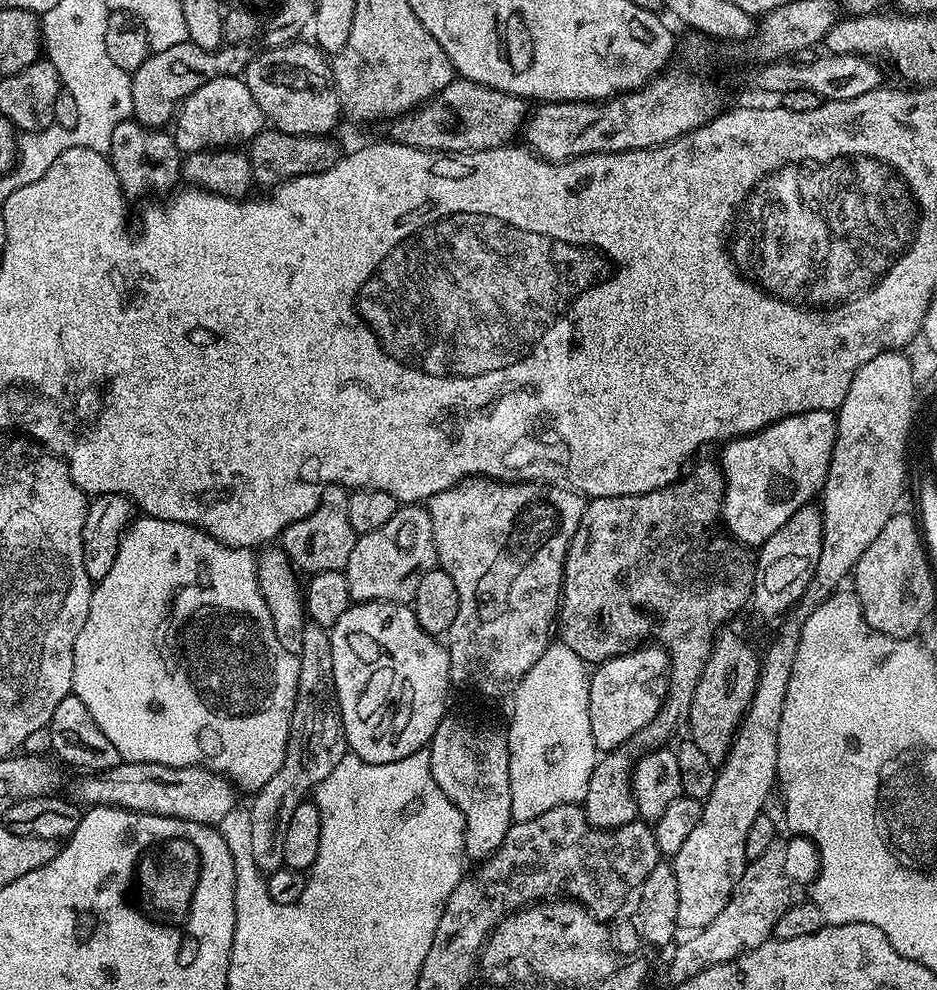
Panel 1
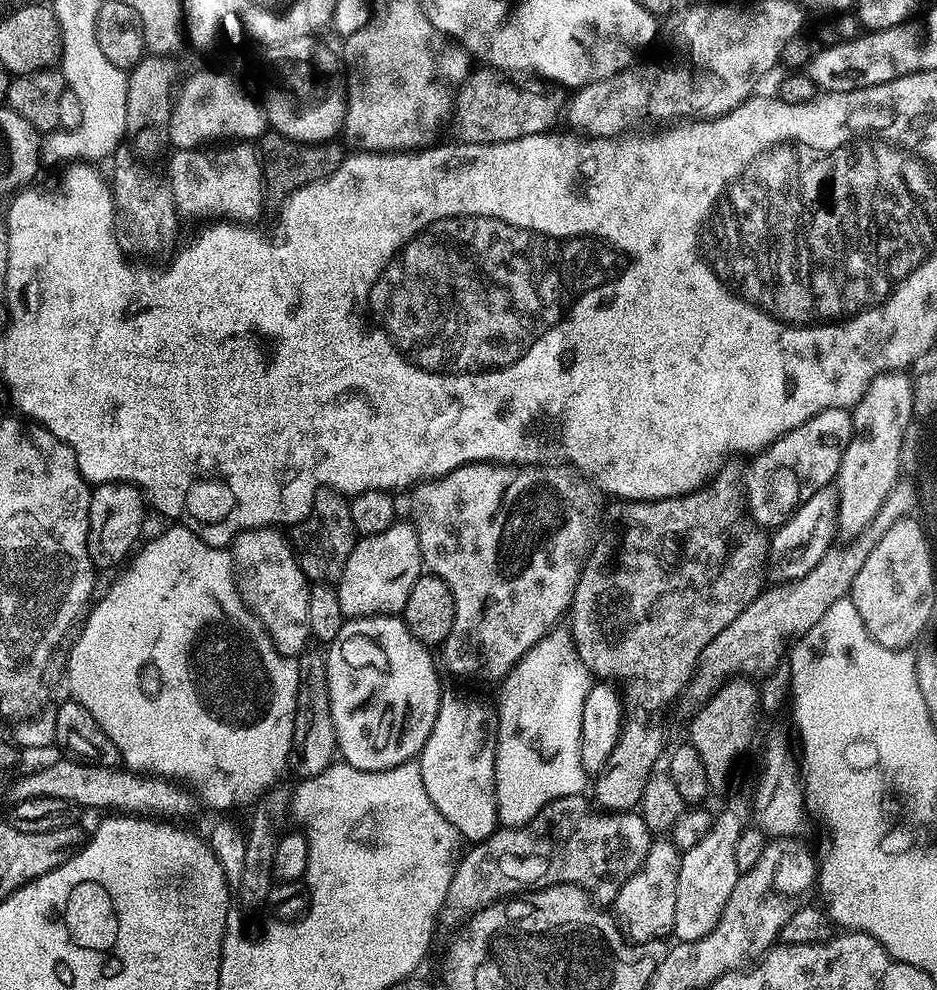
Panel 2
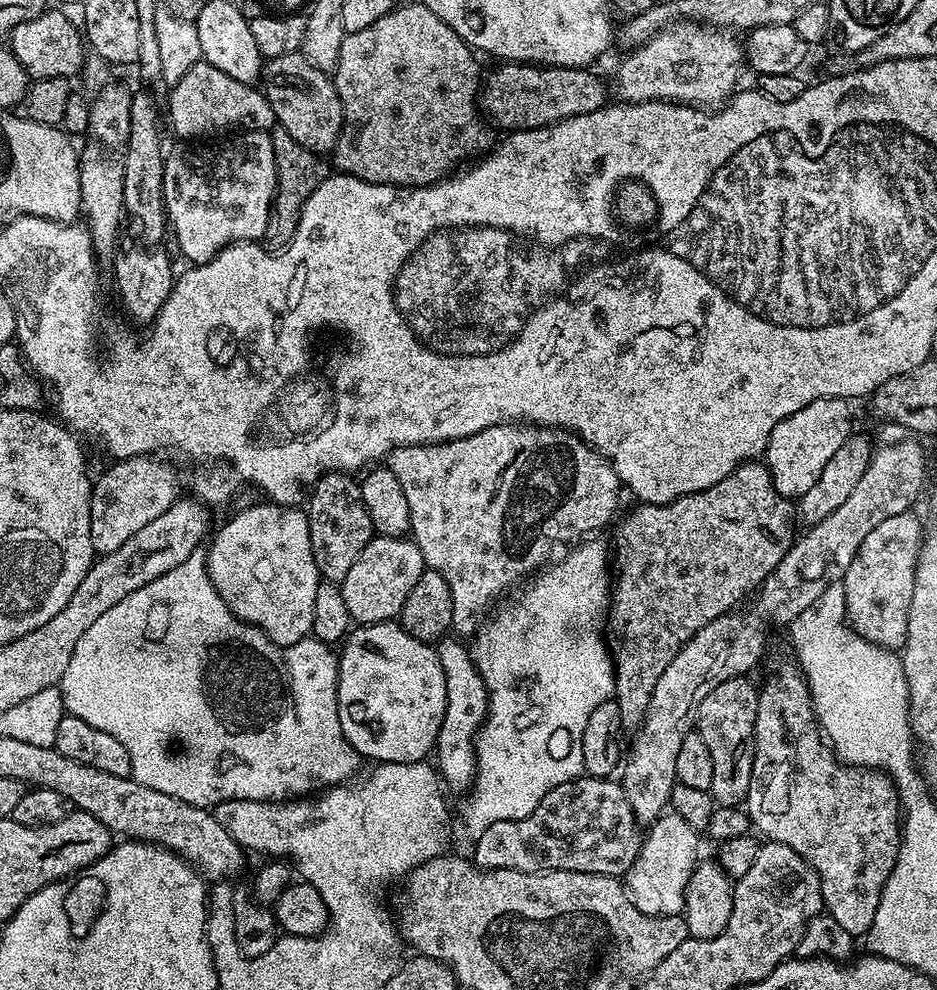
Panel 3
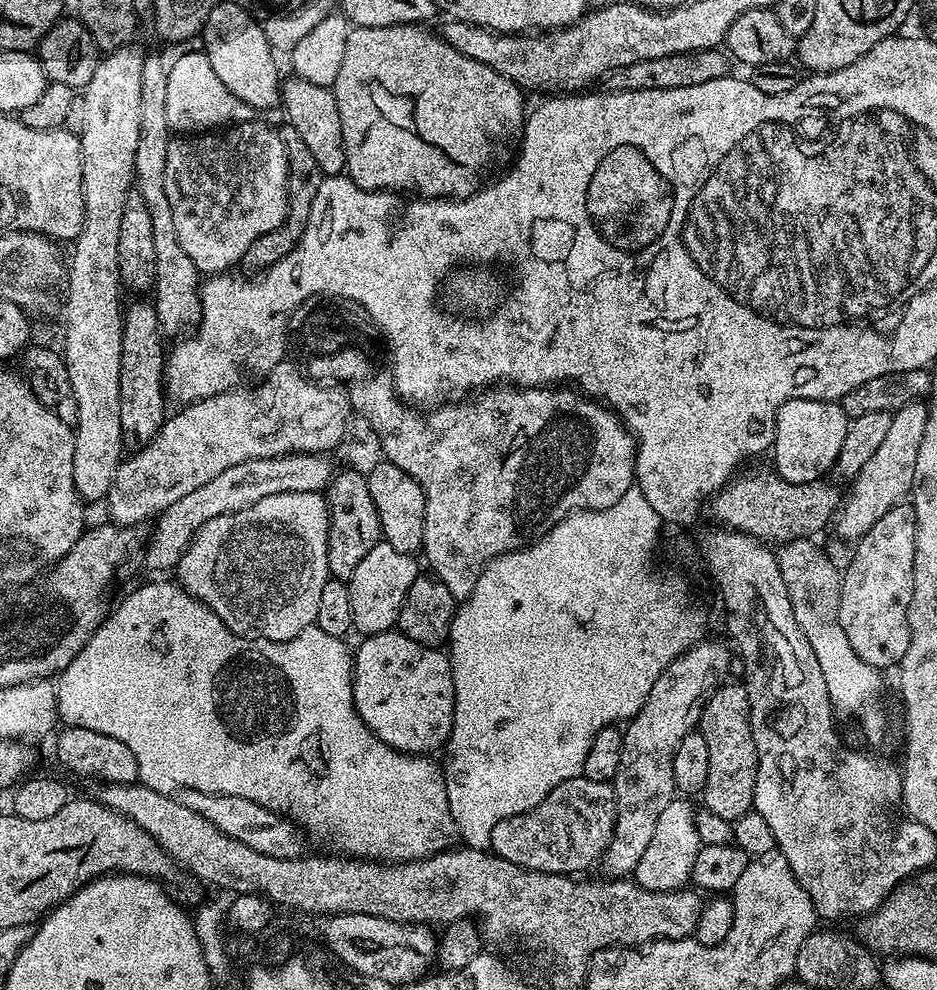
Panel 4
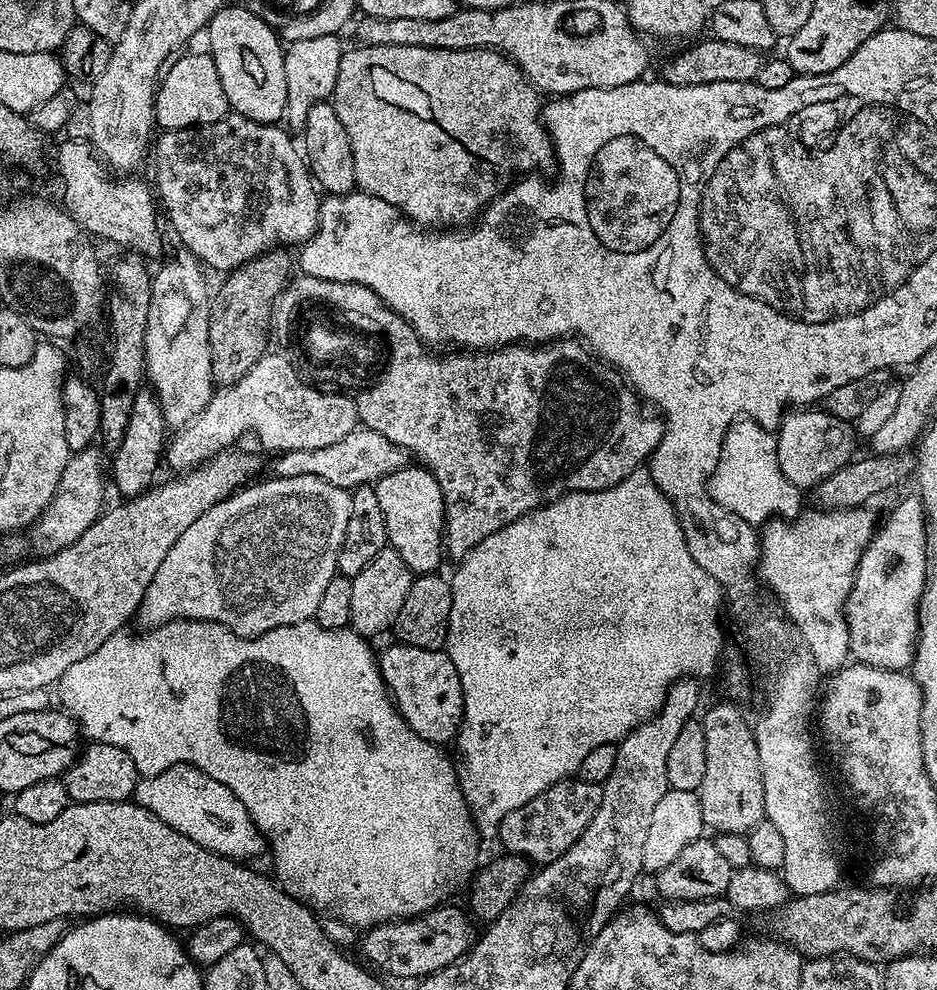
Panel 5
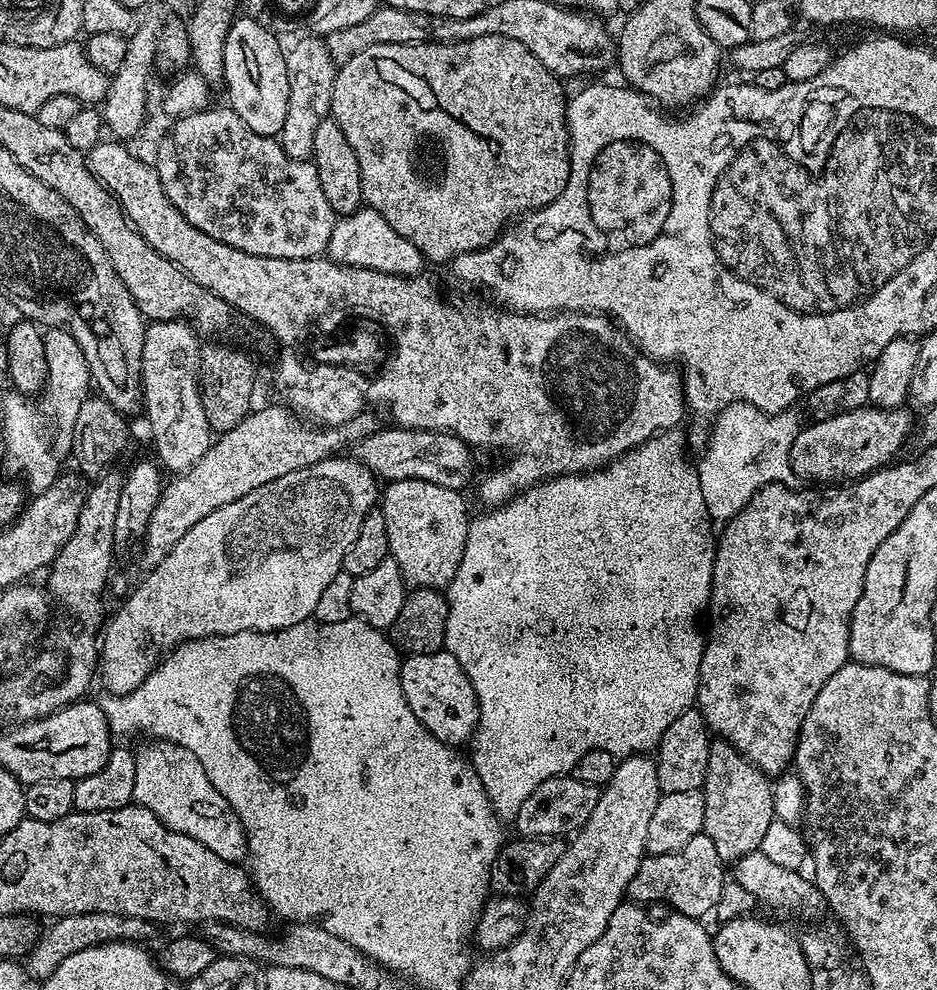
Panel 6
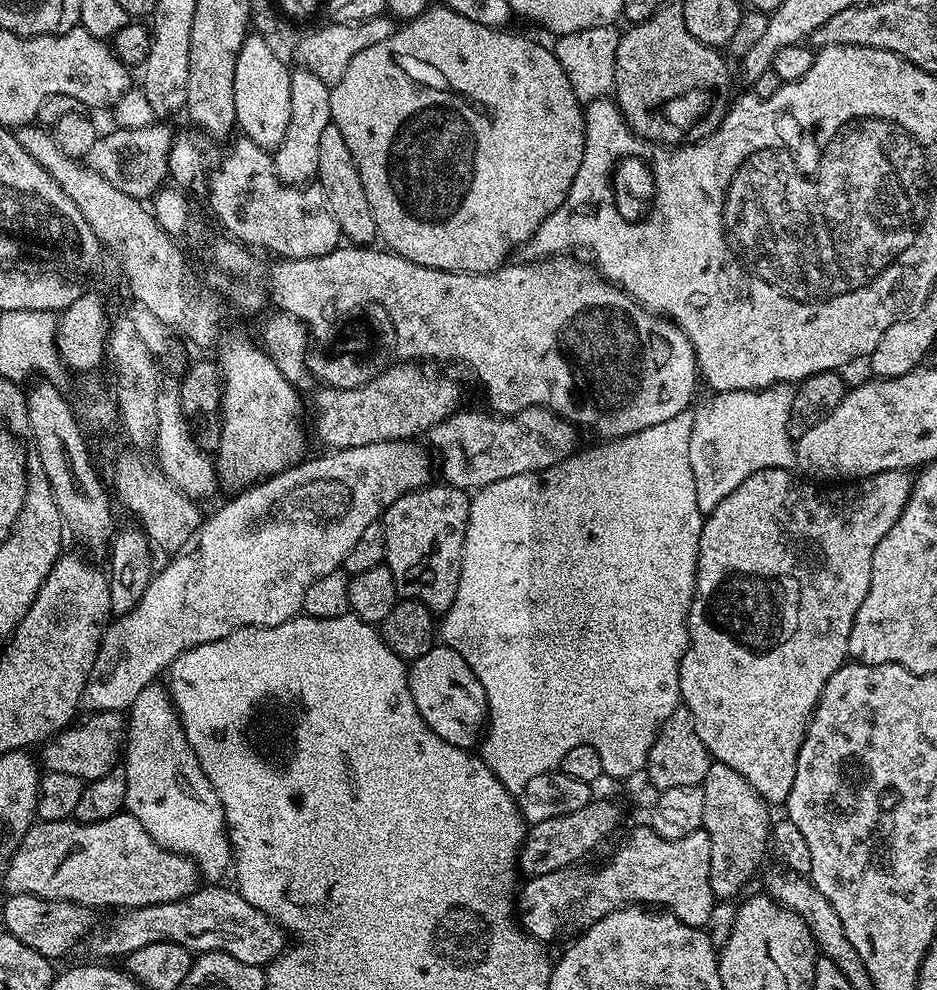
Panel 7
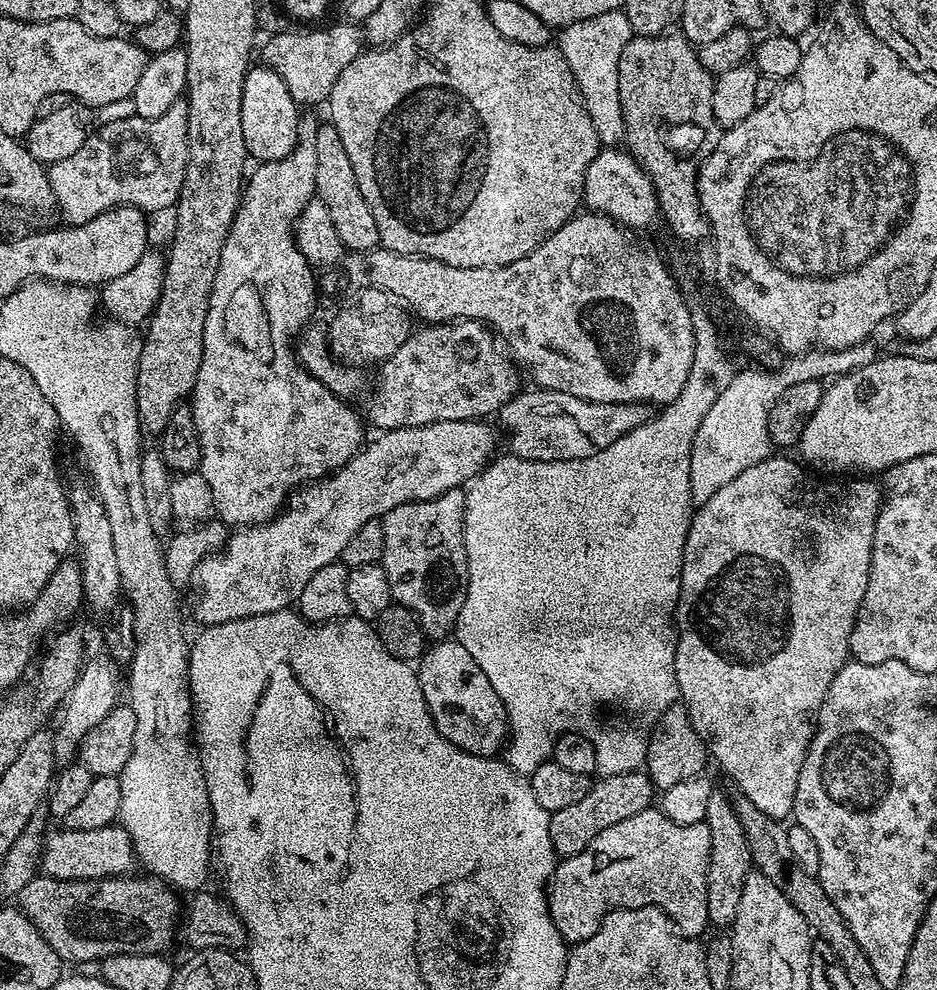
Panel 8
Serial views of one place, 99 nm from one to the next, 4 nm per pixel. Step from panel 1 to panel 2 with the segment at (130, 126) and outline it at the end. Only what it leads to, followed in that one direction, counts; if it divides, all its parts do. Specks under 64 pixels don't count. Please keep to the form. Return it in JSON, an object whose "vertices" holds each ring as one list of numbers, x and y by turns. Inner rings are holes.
{"vertices":[[120,146,110,157,112,176,112,206,116,241,125,257,145,256,152,262,155,256,171,257,177,251,176,235,180,232,181,217,172,197,172,185,167,179,144,172,145,165,137,160,131,147]]}

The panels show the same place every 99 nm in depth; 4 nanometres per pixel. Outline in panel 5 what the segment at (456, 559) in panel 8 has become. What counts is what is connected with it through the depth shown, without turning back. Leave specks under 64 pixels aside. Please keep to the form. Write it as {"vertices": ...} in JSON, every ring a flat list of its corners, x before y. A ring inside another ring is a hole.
{"vertices":[[409,466,394,470,394,474,386,474,375,485,378,502,382,502,382,515,386,518,386,534,390,547,402,557,402,562,413,574,436,572,439,564,446,560,444,551,444,499,442,486,434,478,434,474,423,466]]}

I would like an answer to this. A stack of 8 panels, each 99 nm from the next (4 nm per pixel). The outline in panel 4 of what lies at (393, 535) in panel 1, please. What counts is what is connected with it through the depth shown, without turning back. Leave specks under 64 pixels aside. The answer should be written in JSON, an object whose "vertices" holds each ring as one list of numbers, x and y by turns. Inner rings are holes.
{"vertices":[[381,542,366,554,366,558,362,558,362,562,358,562,354,574,346,581,350,590,352,626,357,633,373,636,379,632,391,632,397,627,406,594,410,594,410,586,414,586,422,572,416,559,415,555,407,556,402,550,394,550,394,546]]}

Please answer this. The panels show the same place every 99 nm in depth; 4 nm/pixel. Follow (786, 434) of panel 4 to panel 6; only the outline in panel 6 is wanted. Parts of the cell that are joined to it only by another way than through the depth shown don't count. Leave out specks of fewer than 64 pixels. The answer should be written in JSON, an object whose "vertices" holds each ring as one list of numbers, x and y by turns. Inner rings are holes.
{"vertices":[[865,406,801,427,790,450,793,472,801,481,832,486,837,482,855,482,870,472,891,465,901,455,904,443,914,432,914,420,907,407,873,408]]}

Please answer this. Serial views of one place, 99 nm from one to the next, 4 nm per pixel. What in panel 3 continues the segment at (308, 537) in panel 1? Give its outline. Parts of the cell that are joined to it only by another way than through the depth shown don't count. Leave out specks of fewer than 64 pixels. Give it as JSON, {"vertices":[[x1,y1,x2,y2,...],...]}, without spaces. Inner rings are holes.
{"vertices":[[325,472,312,485,307,504,310,550,314,550,314,562,321,577,328,582,344,580,346,574,350,574,350,566,354,566,358,554,362,554,374,535,366,502,362,502,360,480,347,472]]}

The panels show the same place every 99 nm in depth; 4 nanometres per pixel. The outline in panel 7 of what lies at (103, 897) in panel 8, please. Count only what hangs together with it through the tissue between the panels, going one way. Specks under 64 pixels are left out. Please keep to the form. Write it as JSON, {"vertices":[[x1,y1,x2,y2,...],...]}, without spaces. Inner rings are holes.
{"vertices":[[17,892,11,893,7,898,9,900,4,904,3,931,9,936,18,938,18,942,26,942,26,946,38,950,38,954,42,954,53,962,59,961,59,956,66,955,75,944,77,947,87,936,88,929,94,923,93,913,89,909,83,908,81,904,66,902,65,900,47,900,34,894,18,894]]}

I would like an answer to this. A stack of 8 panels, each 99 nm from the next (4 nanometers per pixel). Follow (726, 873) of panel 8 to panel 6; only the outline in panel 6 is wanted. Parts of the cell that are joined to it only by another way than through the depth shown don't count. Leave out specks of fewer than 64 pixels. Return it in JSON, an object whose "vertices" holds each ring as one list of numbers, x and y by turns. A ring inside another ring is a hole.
{"vertices":[[719,738,710,743,710,758,706,762,703,835,714,842,718,858,734,862,742,854,760,851,760,843,770,822,776,819,772,784,769,777,747,760,734,745]]}

